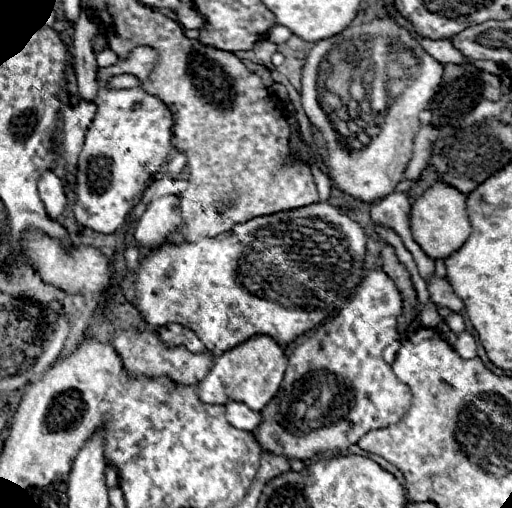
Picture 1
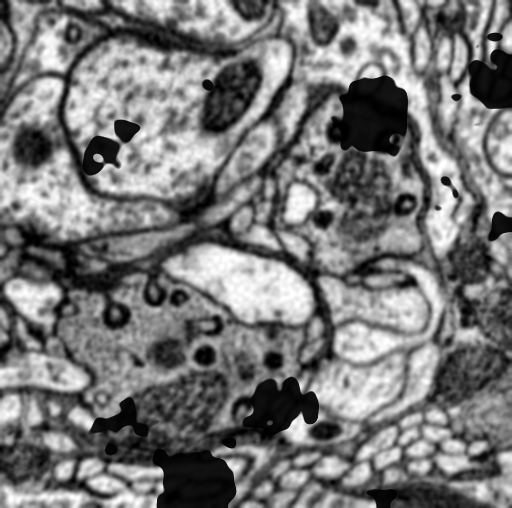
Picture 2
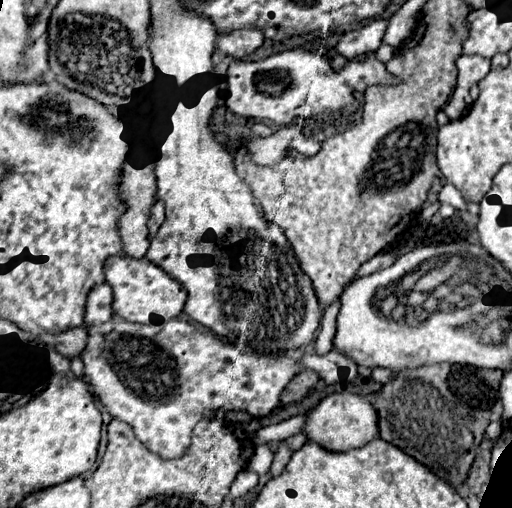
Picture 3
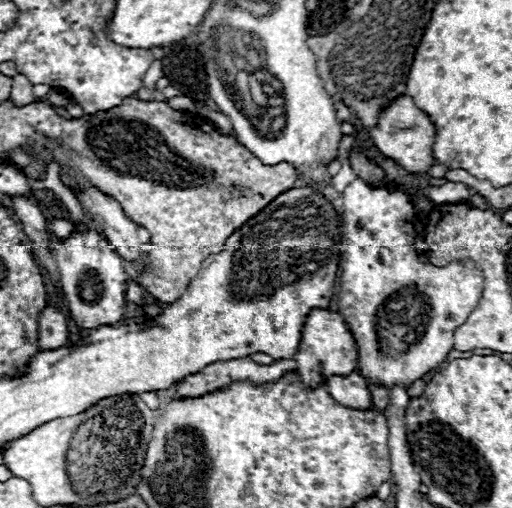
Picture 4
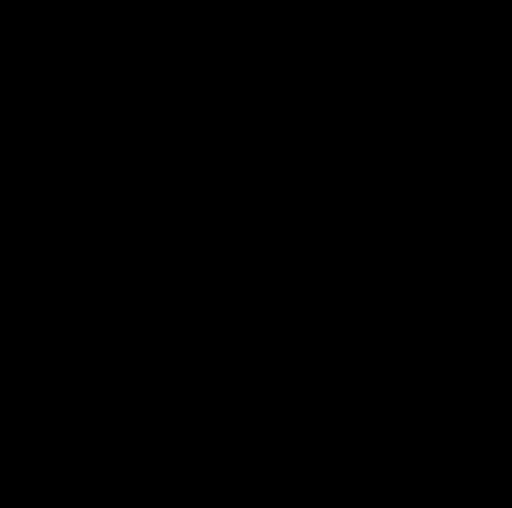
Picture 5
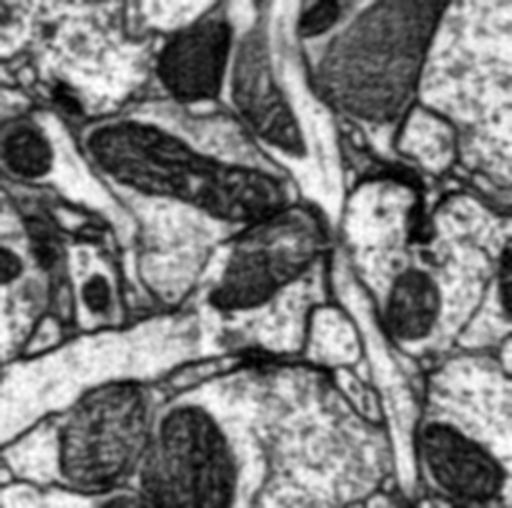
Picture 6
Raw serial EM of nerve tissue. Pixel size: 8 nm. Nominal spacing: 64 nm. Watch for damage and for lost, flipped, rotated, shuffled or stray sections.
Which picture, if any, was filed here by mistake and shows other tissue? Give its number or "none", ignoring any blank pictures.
2

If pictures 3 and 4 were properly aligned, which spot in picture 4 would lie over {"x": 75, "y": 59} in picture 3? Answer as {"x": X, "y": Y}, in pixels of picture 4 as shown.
{"x": 116, "y": 480}

